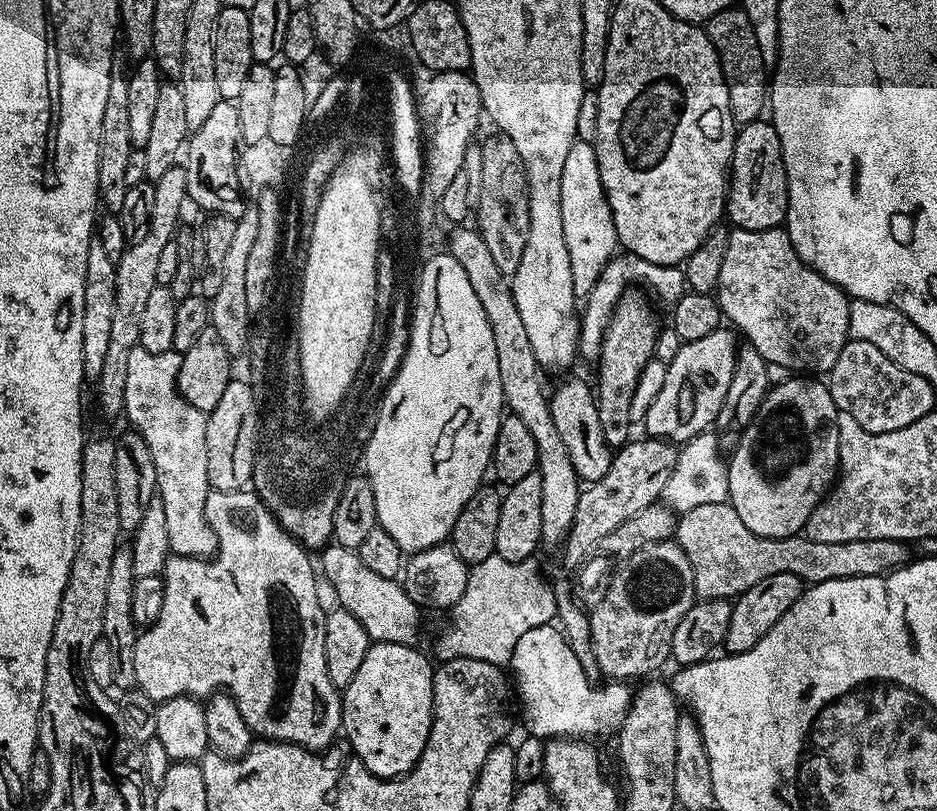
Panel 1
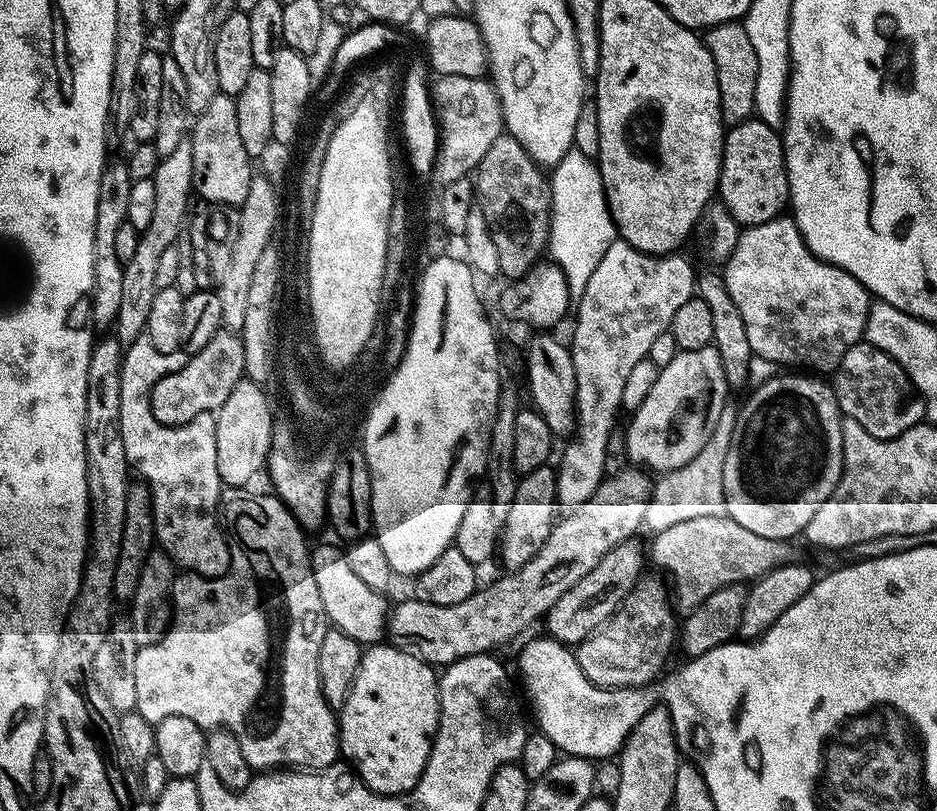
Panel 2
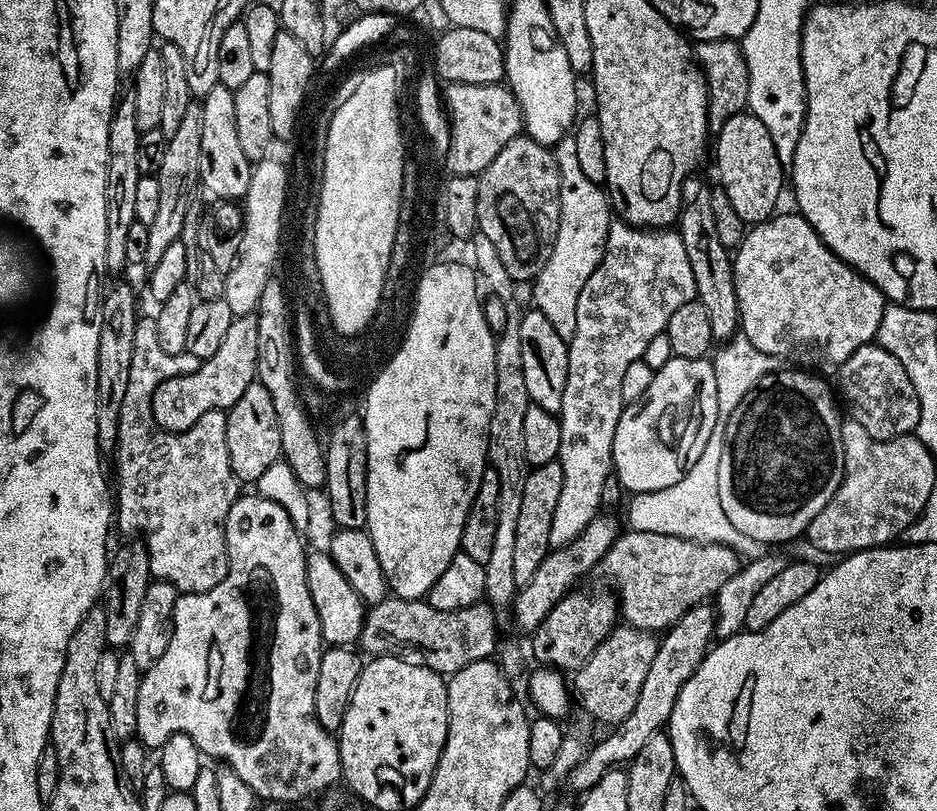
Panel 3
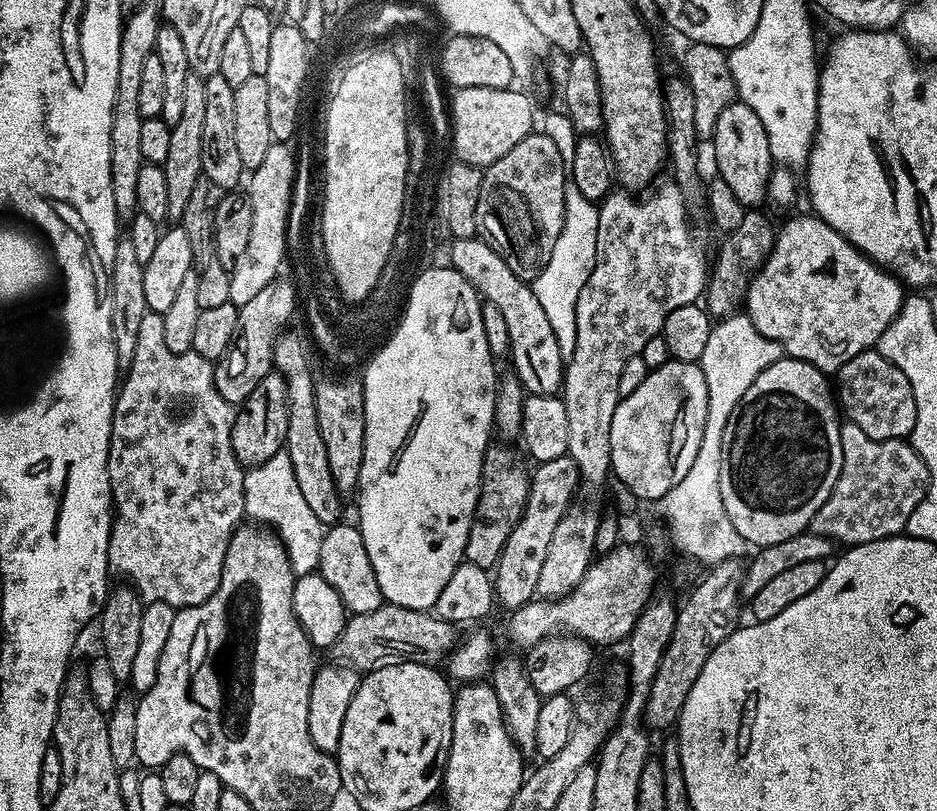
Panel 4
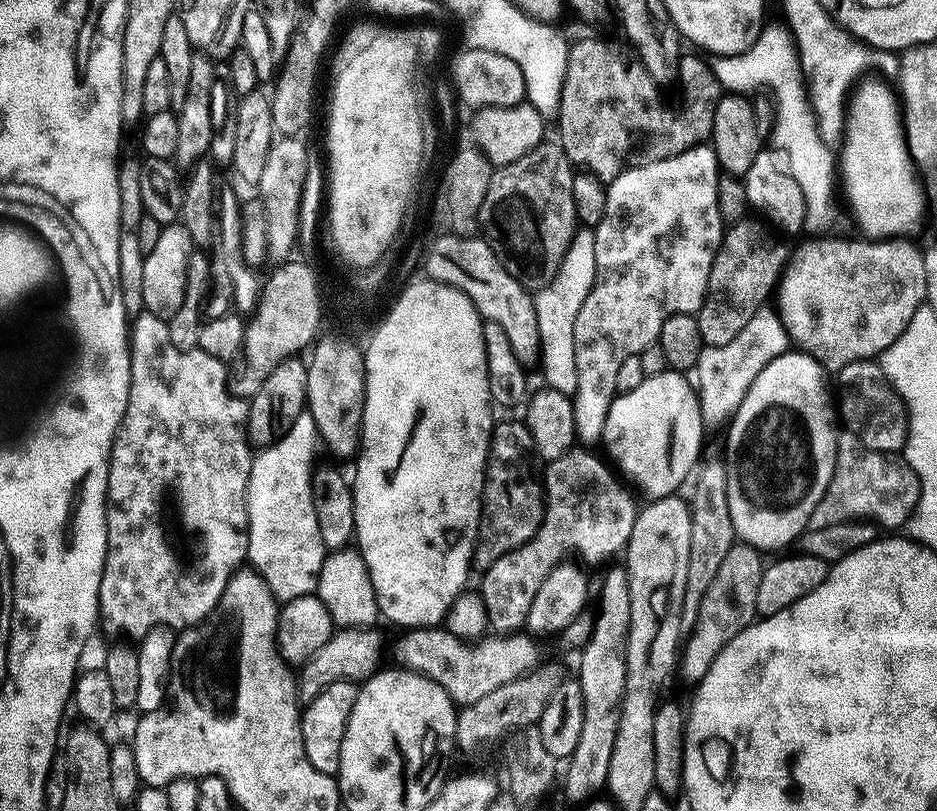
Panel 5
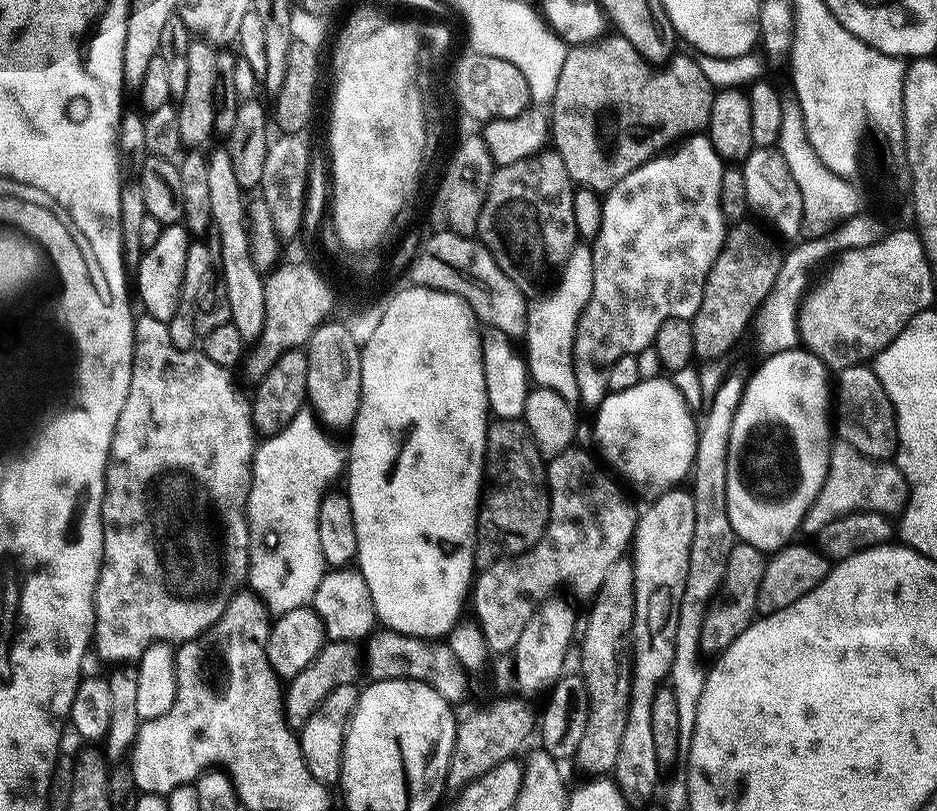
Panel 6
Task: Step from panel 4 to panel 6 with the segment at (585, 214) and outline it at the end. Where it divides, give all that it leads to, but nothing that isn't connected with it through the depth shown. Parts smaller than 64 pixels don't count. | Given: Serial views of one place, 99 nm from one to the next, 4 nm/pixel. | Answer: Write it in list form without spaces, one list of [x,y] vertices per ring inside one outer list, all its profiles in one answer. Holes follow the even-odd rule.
[[[578,246],[570,254],[554,287],[547,295],[540,298],[545,298],[545,300],[528,305],[526,359],[531,383],[541,388],[554,390],[554,394],[562,394],[562,398],[566,398],[566,402],[570,402],[574,406],[579,405],[581,401],[578,378],[574,374],[572,347],[576,341],[580,315],[584,313],[584,307],[590,302],[593,290],[594,262],[592,261],[591,247]]]

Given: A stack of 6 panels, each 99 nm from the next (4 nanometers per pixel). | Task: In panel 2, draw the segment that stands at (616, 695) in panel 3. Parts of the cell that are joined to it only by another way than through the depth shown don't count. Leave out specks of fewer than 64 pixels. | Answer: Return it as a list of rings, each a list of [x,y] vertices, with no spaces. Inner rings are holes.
[[[641,575],[634,590],[630,590],[607,624],[592,636],[587,636],[575,649],[582,673],[599,687],[642,687],[652,684],[655,676],[661,675],[660,667],[667,662],[672,644],[674,648],[677,643],[678,616],[670,599],[669,585],[659,575],[648,575]]]

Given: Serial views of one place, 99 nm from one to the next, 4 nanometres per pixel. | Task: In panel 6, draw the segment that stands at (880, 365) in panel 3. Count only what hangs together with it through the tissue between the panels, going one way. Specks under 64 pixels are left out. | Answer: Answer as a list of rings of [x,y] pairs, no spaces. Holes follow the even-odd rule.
[[[867,363],[839,369],[834,380],[834,432],[871,460],[893,459],[896,450],[896,411],[875,371]]]

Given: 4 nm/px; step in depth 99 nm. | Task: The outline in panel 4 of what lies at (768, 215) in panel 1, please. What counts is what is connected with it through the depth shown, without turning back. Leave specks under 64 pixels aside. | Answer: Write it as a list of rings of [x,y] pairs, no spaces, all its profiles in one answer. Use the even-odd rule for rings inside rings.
[[[742,102],[726,106],[726,110],[722,110],[722,115],[718,118],[710,147],[716,155],[719,179],[724,180],[730,190],[734,190],[738,202],[742,202],[745,209],[759,209],[760,203],[769,199],[768,177],[774,169],[774,161],[770,154],[770,138],[766,134],[766,126],[762,126],[758,114],[754,114],[754,110],[750,110],[750,106]]]

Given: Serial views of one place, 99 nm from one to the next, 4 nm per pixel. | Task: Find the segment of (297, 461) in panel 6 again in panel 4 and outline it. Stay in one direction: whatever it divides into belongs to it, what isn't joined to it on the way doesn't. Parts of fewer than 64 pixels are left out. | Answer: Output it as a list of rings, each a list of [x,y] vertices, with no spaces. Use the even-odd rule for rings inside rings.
[[[281,450],[274,454],[274,458],[270,458],[270,462],[262,462],[262,466],[245,471],[244,511],[249,521],[273,528],[271,531],[278,537],[296,576],[305,576],[319,569],[326,528],[318,522],[318,518],[314,518],[306,498],[302,498],[302,490],[298,486],[298,478],[294,478],[294,466],[291,465],[287,451]]]

